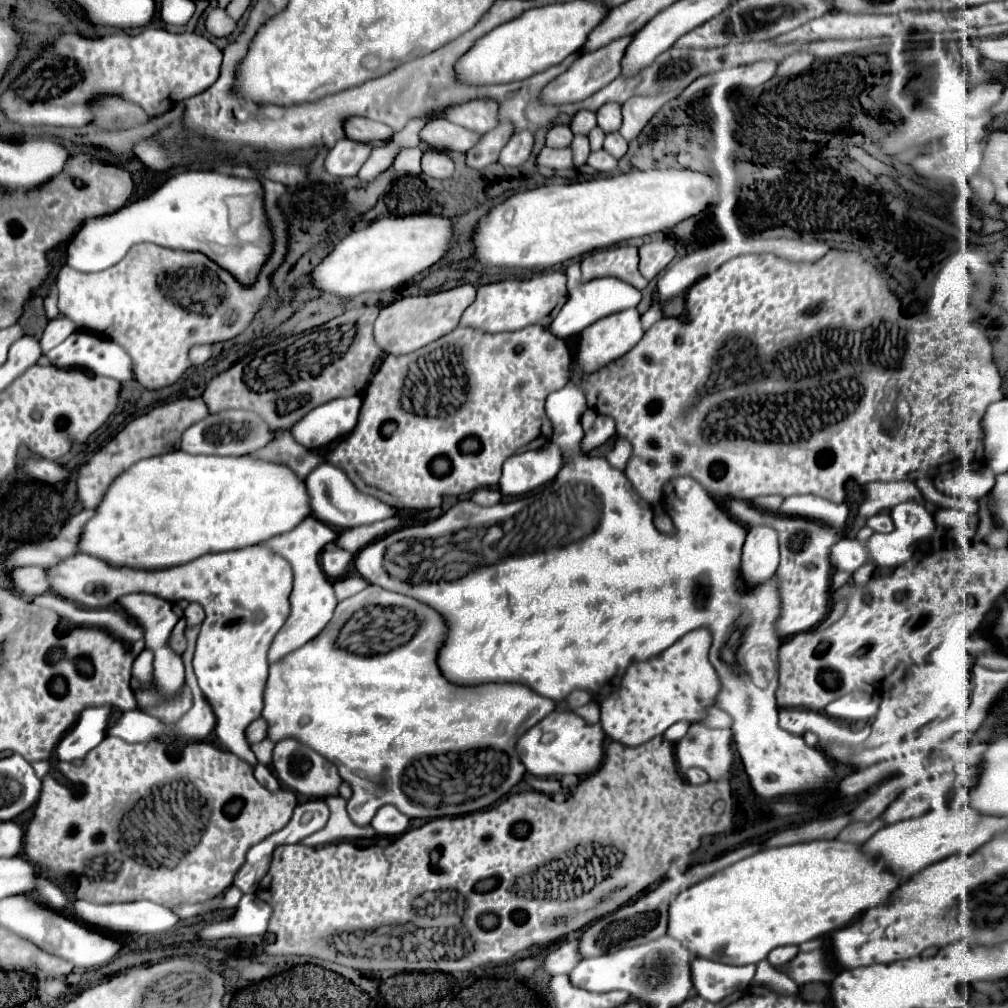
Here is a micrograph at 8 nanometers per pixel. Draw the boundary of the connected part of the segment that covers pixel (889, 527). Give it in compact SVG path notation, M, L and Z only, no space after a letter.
M880 512L880 514L872 516L872 518L868 518L868 526L874 532L892 532L894 530L894 522L892 522L888 512Z

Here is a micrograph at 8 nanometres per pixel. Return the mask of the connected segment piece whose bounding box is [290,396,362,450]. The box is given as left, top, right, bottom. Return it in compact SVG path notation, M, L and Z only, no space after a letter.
M360 396L332 400L328 404L314 408L290 430L302 446L310 450L324 448L330 442L346 436L356 426L360 404Z

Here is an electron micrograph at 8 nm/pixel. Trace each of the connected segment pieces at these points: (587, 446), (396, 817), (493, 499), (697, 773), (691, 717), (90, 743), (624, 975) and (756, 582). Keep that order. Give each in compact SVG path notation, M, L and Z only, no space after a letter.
M598 416L596 422L594 422L594 426L586 432L586 436L582 440L582 446L588 452L594 446L600 446L602 442L606 442L612 434L614 434L614 420L608 418L608 416Z
M382 806L372 820L372 828L380 836L400 836L408 828L408 824L408 816L404 816L396 806Z
M480 488L472 494L472 500L480 506L494 506L502 500L502 494L498 490L492 490L492 488Z
M690 768L690 770L686 770L686 778L688 778L690 784L704 784L704 782L710 780L708 774L702 768Z
M706 628L692 630L660 656L632 664L618 690L600 706L606 736L622 742L624 746L638 746L658 734L664 734L664 730L678 720L688 720L690 724L702 720L706 708L714 704L714 696L720 690L718 676L708 662L710 642L712 638Z
M111 705L84 708L78 722L72 726L70 732L64 734L64 738L56 746L58 758L68 762L80 760L88 750L98 746L106 738L111 710Z
M664 936L664 938L658 938L654 942L646 942L642 946L634 946L634 948L624 948L624 950L618 950L614 954L606 954L606 956L598 956L598 958L584 958L570 974L570 982L572 986L580 986L582 990L588 990L588 992L612 992L612 990L628 990L632 998L640 1000L642 1004L648 1004L648 1006L658 1006L660 1002L664 1006L678 1006L686 1000L690 988L692 988L692 982L690 982L690 960L694 956L680 946L680 942L672 940L670 936Z
M768 526L750 528L742 548L742 578L748 588L756 588L774 576L778 568L778 536Z

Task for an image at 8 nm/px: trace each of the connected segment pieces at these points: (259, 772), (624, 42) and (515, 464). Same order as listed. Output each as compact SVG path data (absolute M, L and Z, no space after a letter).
M258 764L258 766L254 768L254 772L256 772L256 780L258 780L264 788L268 788L270 792L280 790L280 782L278 782L278 778L272 774L272 770L270 770L268 766Z
M626 36L626 38L620 38L616 42L610 42L608 46L600 48L596 52L582 54L564 74L560 74L552 82L548 82L548 86L544 86L544 90L540 92L540 102L544 102L546 106L582 102L584 98L592 96L596 90L600 90L606 84L610 84L612 80L616 80L618 74L620 74L620 58L622 58L622 54L624 54L624 50L626 50L630 40L632 40L632 36Z
M556 444L510 456L502 468L500 492L504 496L526 494L552 480L560 466L562 458Z

